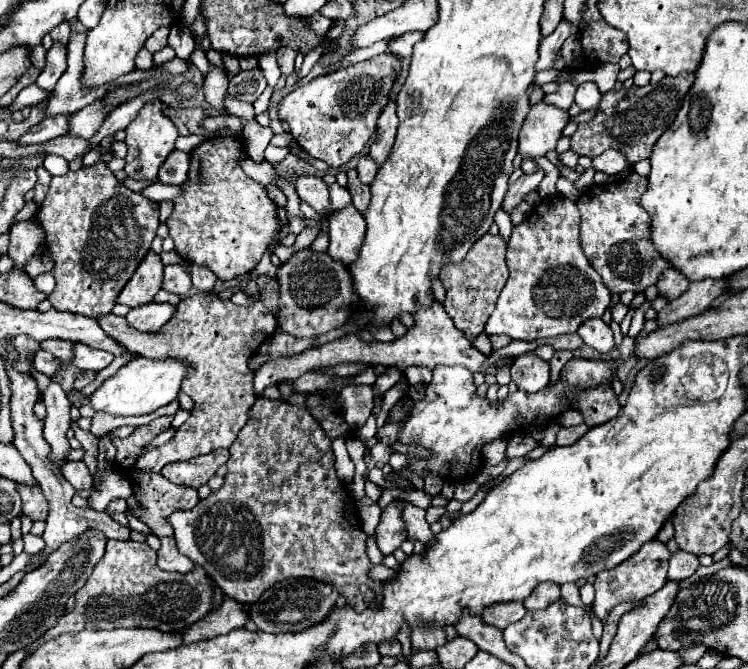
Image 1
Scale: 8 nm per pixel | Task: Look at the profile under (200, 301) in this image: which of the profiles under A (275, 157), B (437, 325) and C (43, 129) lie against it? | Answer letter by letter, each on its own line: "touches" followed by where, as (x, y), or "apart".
A: apart
B: touches (253, 385)
C: apart

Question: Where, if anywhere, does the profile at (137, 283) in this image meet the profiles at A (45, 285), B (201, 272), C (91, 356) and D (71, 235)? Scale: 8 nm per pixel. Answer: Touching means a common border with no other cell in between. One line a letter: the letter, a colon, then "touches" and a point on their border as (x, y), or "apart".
A: apart
B: apart
C: apart
D: touches (130, 276)

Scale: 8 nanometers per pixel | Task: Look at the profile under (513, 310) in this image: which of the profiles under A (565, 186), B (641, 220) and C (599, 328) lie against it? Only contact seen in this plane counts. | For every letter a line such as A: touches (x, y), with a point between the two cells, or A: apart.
A: touches (566, 199)
B: touches (584, 252)
C: touches (585, 321)

